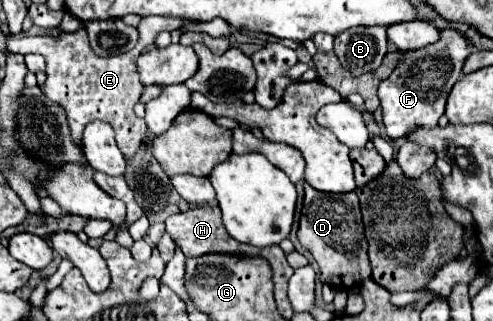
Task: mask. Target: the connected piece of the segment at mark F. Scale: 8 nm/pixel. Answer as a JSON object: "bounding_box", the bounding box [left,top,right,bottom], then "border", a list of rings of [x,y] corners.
{"bounding_box":[377,27,473,139],"border":[[[449,27],[439,29],[439,41],[425,45],[423,49],[403,53],[395,71],[381,81],[377,89],[387,135],[397,139],[417,125],[435,127],[439,117],[445,113],[445,101],[451,87],[463,73],[463,63],[473,51],[473,43],[461,31]]]}

